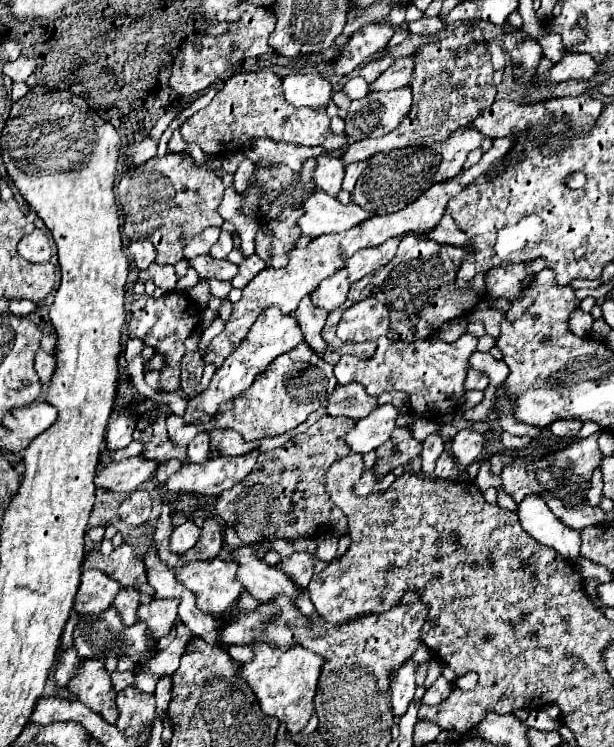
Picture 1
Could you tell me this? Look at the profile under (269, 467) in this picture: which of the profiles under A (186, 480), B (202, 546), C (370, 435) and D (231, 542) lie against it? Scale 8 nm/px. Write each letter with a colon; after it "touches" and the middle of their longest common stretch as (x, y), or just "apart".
A: touches (240, 480)
B: touches (217, 517)
C: touches (347, 433)
D: touches (235, 532)

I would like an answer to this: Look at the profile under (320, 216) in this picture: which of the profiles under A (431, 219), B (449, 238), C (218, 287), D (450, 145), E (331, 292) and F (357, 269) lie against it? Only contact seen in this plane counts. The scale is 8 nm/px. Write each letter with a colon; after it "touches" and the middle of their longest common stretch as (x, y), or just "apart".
A: touches (343, 231)
B: apart
C: apart
D: touches (362, 208)
E: apart
F: apart

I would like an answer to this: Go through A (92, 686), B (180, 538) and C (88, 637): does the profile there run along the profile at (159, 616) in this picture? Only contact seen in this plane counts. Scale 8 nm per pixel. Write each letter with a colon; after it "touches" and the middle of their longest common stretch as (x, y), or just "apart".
A: apart
B: apart
C: touches (146, 630)

